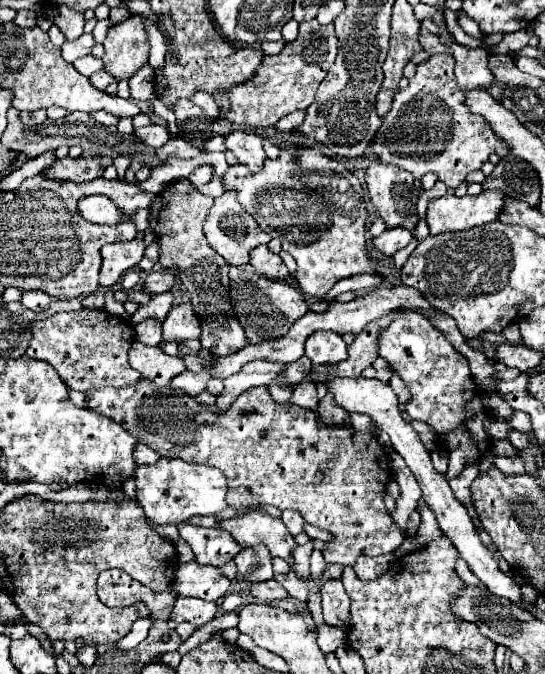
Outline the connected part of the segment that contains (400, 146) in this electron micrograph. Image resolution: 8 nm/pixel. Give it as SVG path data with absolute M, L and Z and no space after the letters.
M440 53L416 65L416 75L408 81L408 87L398 89L392 97L390 111L386 113L386 117L382 117L382 125L372 143L372 155L376 155L378 161L398 165L400 169L410 171L414 177L422 177L424 173L432 171L438 175L442 183L446 183L452 189L458 187L470 171L482 169L482 165L488 161L492 153L496 153L498 157L506 157L510 153L508 145L496 137L488 121L482 115L476 115L468 109L466 95L454 77L454 63L456 61L450 53Z

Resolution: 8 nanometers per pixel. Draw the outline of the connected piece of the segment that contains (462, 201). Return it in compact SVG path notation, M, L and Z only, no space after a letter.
M482 191L474 197L456 197L454 193L436 197L430 201L426 213L430 235L438 235L444 231L462 231L476 225L492 223L504 209L504 199L504 191Z

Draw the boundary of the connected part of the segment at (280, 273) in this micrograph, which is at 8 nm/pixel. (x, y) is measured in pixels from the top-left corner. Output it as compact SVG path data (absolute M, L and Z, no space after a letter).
M260 245L260 247L252 249L250 265L262 275L272 275L272 279L276 279L276 281L286 281L286 277L288 277L288 269L286 269L284 261L280 259L280 255L272 253L268 249L268 245Z

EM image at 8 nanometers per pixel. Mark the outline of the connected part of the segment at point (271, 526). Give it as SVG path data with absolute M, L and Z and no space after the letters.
M250 509L248 513L234 515L232 519L222 519L218 523L218 529L232 533L240 547L266 545L272 557L280 557L292 563L292 547L296 545L294 537L288 533L286 525L280 519L270 517L264 511Z

